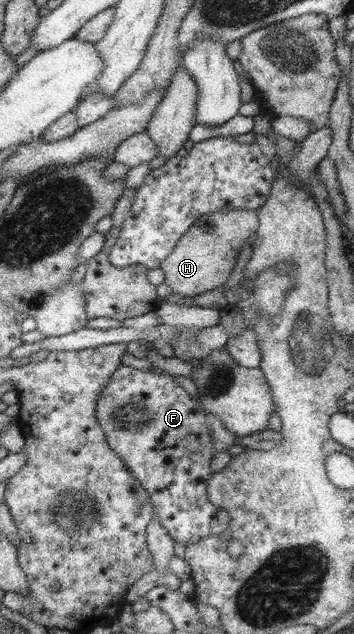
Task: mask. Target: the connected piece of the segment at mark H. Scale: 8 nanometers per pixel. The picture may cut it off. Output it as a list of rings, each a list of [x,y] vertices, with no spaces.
[[[222,209],[198,217],[193,225],[178,238],[176,246],[164,261],[160,269],[164,274],[164,283],[176,295],[205,294],[218,286],[230,276],[236,264],[236,257],[244,241],[250,241],[258,226],[257,210]]]

